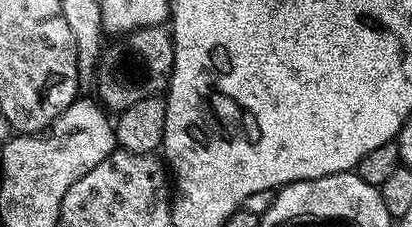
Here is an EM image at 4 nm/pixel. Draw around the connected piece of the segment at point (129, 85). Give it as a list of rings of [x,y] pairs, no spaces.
[[[149,25],[111,41],[98,61],[97,100],[107,110],[121,111],[140,99],[159,96],[169,85],[174,66],[174,39],[169,28]]]

